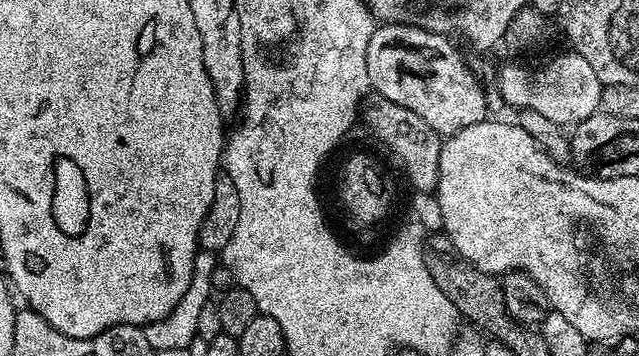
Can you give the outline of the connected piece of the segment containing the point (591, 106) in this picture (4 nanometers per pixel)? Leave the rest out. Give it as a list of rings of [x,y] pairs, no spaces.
[[[575,53],[556,55],[541,67],[523,67],[508,63],[500,71],[500,95],[520,111],[542,113],[549,121],[561,125],[575,125],[600,111],[602,85],[598,73],[590,69],[590,61]]]

